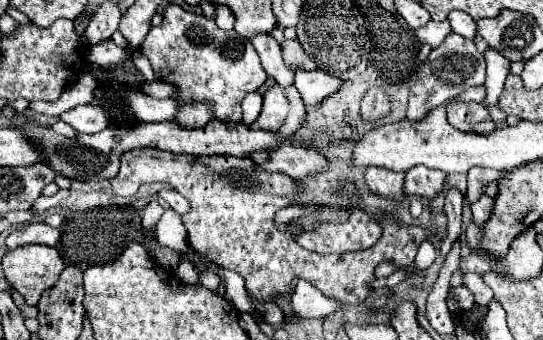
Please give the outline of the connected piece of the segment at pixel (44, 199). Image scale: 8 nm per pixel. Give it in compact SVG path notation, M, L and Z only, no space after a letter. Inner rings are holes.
M60 189L54 196L40 196L34 201L31 210L34 215L39 215L42 212L45 212L46 210L60 204L60 202L63 199L66 199L69 194L69 190Z

